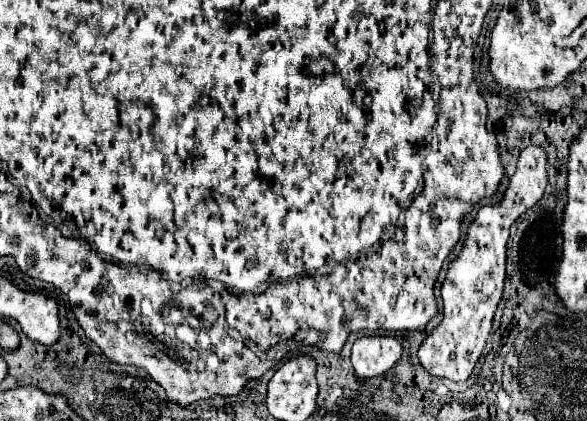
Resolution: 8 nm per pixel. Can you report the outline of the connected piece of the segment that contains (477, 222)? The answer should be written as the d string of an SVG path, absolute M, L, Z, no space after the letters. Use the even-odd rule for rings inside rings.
M529 146L517 160L517 170L511 176L509 188L505 190L499 204L481 206L475 220L469 224L463 248L459 256L449 264L447 278L441 286L443 298L443 320L425 336L419 346L419 362L431 374L449 380L467 380L479 360L487 334L491 330L495 308L503 296L505 280L505 250L509 240L511 224L543 196L547 184L545 172L547 156L543 148Z

